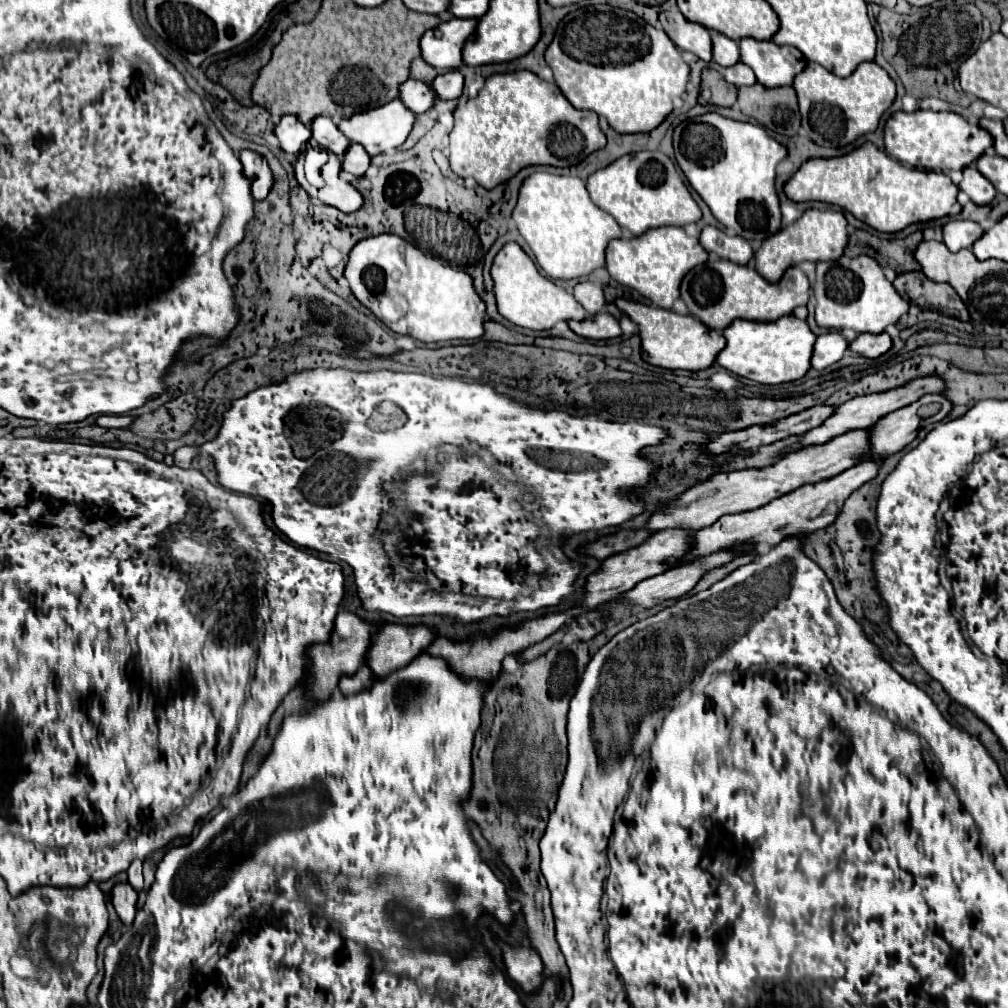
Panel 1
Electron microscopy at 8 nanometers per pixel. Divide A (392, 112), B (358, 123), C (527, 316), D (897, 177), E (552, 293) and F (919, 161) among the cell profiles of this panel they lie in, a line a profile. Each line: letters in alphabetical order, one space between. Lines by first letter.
A B
C E
D
F

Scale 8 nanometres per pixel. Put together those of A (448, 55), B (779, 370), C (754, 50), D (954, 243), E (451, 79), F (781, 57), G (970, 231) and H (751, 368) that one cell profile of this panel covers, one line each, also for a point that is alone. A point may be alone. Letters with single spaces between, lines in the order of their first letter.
A
B H
C F
D G
E

